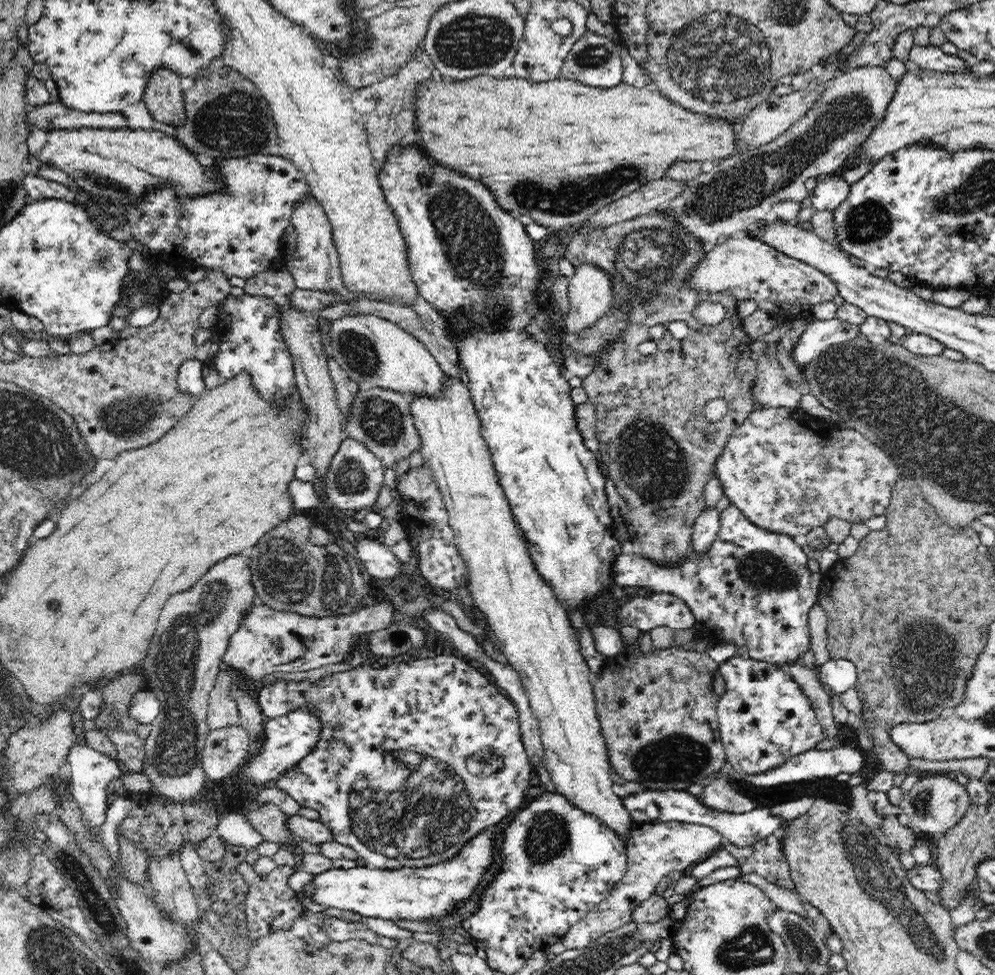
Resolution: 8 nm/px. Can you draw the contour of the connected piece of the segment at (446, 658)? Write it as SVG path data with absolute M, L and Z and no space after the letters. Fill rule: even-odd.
M445 654L434 658L414 659L412 661L406 660L406 662L395 661L395 663L382 666L378 670L371 667L371 665L364 664L356 672L338 672L325 676L321 682L316 684L280 680L274 685L262 688L260 699L257 702L262 706L262 711L264 711L267 718L286 714L306 703L318 707L318 711L320 711L320 715L324 719L324 734L322 734L320 744L316 746L316 750L312 754L308 754L302 762L287 770L284 776L272 784L288 792L297 800L300 806L318 810L320 820L335 831L336 841L353 848L357 852L357 861L364 867L394 870L403 866L427 865L440 859L447 859L455 855L457 850L460 850L460 847L463 847L466 841L469 841L474 835L486 829L491 829L492 826L501 825L510 814L514 814L518 808L522 808L522 804L527 804L529 801L526 800L526 796L528 796L530 786L532 786L532 775L529 769L527 750L524 746L522 721L520 721L518 705L511 696L506 695L503 690L494 686L488 676L478 672L474 666L469 665L464 658L457 654ZM332 739L340 739L340 742L335 744L335 742L331 742ZM486 749L494 749L499 755L502 755L504 770L485 776L474 776L466 766L466 762L476 758L476 754Z

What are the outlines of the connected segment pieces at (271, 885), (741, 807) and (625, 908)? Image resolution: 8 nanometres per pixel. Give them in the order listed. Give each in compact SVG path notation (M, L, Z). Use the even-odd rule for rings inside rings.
M244 861L238 865L237 869L249 888L246 900L246 914L250 939L258 940L277 930L290 930L298 920L304 920L304 918L312 916L312 911L302 904L301 899L290 887L290 878L298 872L299 868L280 865L272 872L260 874L256 871L254 865Z
M716 778L713 782L704 783L701 798L708 807L732 814L746 814L759 806L757 801L733 789L728 779Z
M683 822L642 823L635 828L632 840L625 843L628 853L628 868L621 880L580 922L568 930L562 942L566 949L574 950L592 941L598 940L604 933L620 928L629 920L636 908L654 895L658 882L668 876L672 870L683 871L688 866L696 864L702 858L718 850L722 843L721 835L714 829L700 824Z

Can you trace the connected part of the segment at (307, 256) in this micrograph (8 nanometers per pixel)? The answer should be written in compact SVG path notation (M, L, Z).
M312 190L304 193L304 196L294 204L291 224L295 227L297 244L294 252L286 256L286 266L294 275L298 288L345 291L347 288L342 278L338 249L334 242L334 229L323 204Z

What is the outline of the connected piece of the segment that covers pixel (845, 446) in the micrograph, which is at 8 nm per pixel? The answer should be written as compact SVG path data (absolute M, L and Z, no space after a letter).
M758 407L757 410L749 414L745 422L731 434L730 440L728 440L724 452L722 452L722 456L718 458L715 474L720 478L724 493L730 497L730 502L738 505L752 524L759 526L762 530L790 536L792 538L800 535L806 536L806 534L810 534L814 528L824 528L824 526L828 526L828 522L832 522L834 518L836 518L836 520L846 520L846 522L850 522L850 524L862 524L866 522L866 520L870 520L870 518L882 516L890 506L892 490L894 490L894 486L896 486L896 482L898 482L900 478L899 469L895 463L888 458L888 455L881 447L872 444L861 432L852 430L846 426L841 426L835 420L829 422L820 421L803 410L776 407Z

